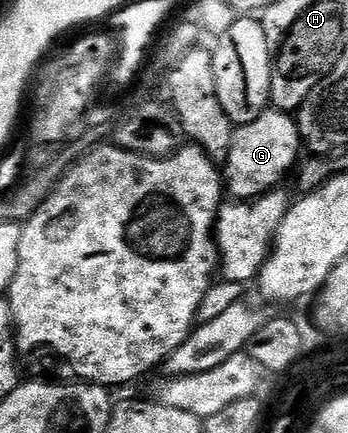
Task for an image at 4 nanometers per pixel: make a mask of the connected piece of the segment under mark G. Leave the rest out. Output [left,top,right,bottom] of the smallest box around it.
[225,111,301,201]

